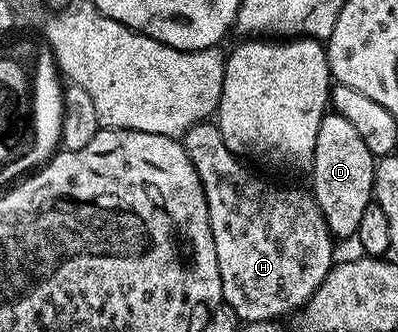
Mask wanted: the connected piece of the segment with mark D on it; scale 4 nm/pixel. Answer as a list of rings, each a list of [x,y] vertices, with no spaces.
[[[336,113],[325,114],[319,125],[319,137],[315,137],[311,194],[323,213],[329,234],[338,240],[348,235],[349,238],[356,236],[363,209],[367,209],[373,199],[374,162],[374,155],[369,152],[351,121]]]

